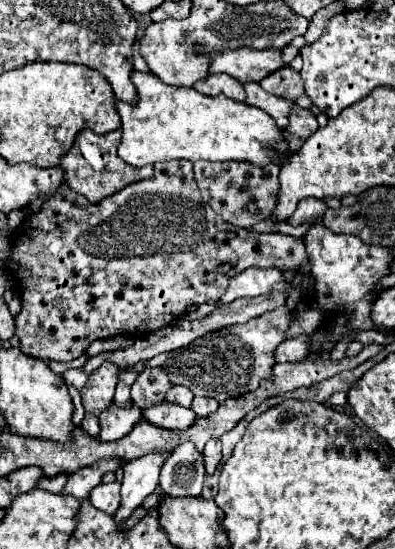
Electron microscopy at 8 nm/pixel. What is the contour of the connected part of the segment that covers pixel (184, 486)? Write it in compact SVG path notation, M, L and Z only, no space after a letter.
M183 442L165 460L159 486L171 496L199 496L205 476L203 454L195 448L195 444Z

